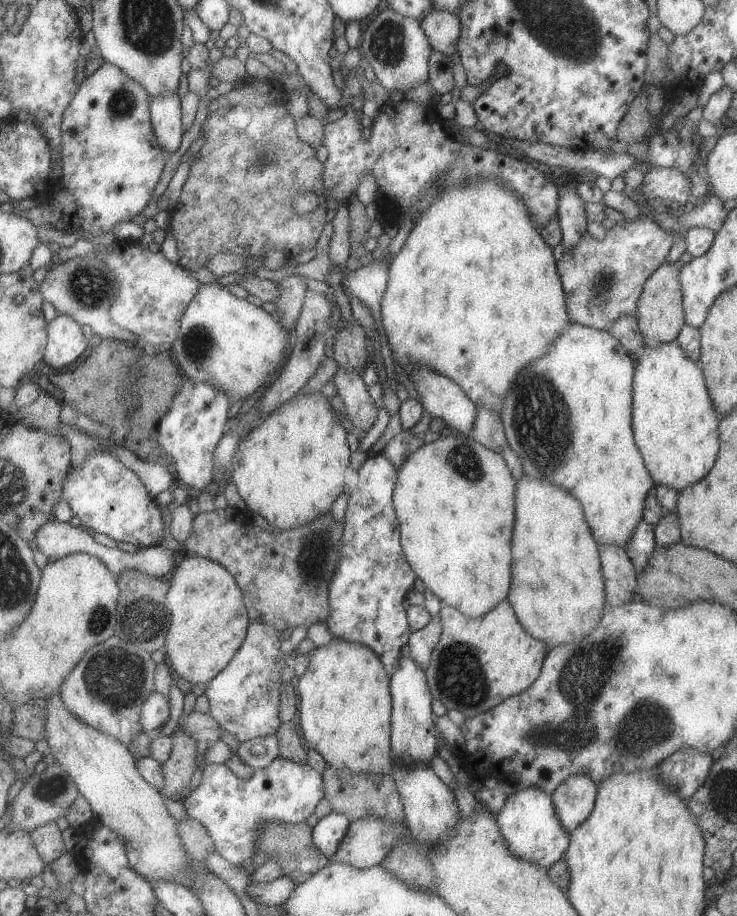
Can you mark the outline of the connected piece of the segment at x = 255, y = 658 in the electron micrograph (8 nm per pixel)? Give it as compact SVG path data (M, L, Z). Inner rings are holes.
M249 620L247 635L240 650L216 678L207 682L205 695L210 704L209 713L223 730L240 742L274 735L282 724L279 710L282 668L292 663L292 657L280 649L279 638L283 633L270 624Z

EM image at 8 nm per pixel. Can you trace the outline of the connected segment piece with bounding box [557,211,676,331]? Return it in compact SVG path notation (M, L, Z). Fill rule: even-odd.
M643 211L634 222L618 221L598 240L584 234L580 244L567 248L557 262L566 294L566 310L572 323L608 330L620 316L636 315L644 283L665 262L676 238Z

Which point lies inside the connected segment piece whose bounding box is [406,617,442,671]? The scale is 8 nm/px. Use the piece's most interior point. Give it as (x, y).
(421, 643)

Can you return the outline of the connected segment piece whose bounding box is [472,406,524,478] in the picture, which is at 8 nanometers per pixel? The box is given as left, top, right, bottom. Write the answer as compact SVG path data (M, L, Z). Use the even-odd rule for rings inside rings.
M477 406L477 410L474 432L472 432L474 439L482 446L500 453L511 470L512 476L520 478L520 474L524 470L522 470L522 464L520 464L520 458L516 456L516 452L510 450L501 416L488 408L482 408L482 406Z

